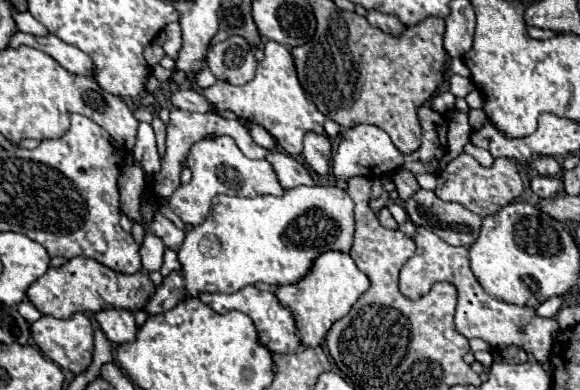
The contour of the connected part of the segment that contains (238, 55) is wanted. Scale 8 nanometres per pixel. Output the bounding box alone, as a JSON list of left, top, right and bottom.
[208,36,256,86]

